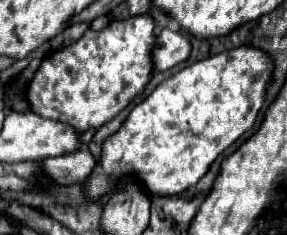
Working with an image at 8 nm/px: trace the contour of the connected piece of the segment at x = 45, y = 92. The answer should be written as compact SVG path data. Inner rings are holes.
M133 16L111 22L107 28L95 32L87 30L75 44L51 52L43 58L25 94L33 112L65 122L77 132L99 128L113 120L123 108L139 96L151 78L151 50L155 44L151 16Z

